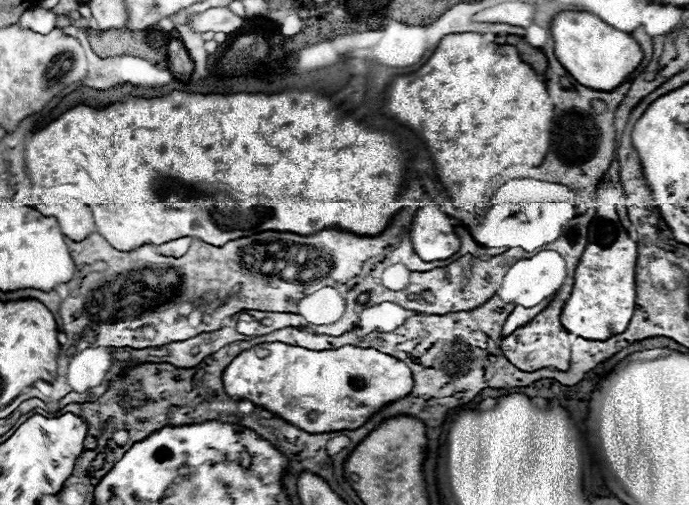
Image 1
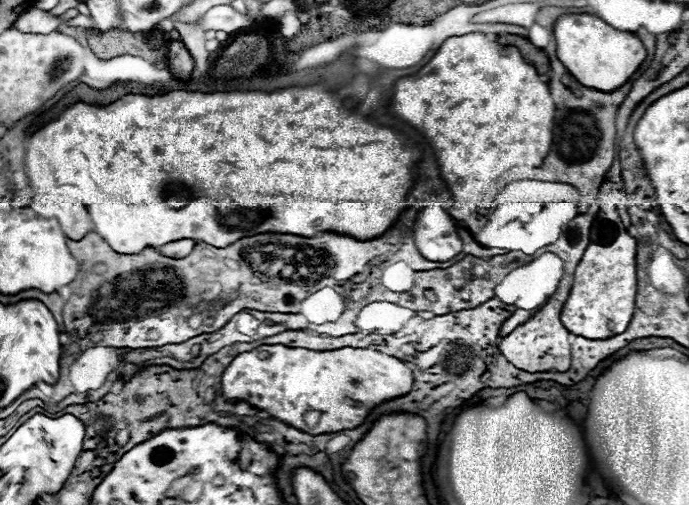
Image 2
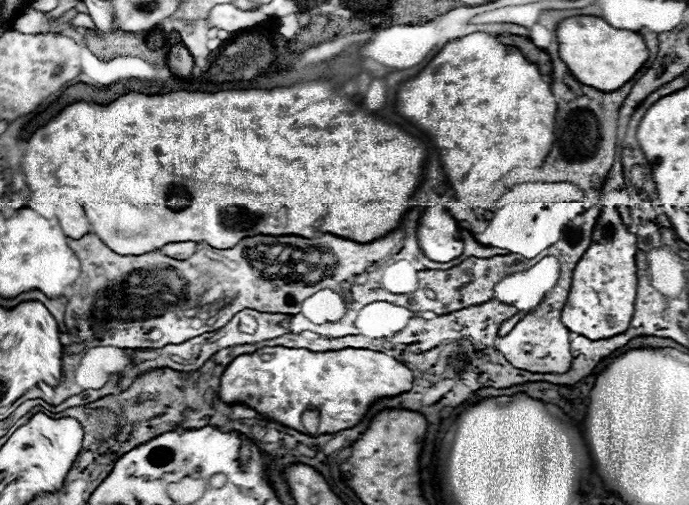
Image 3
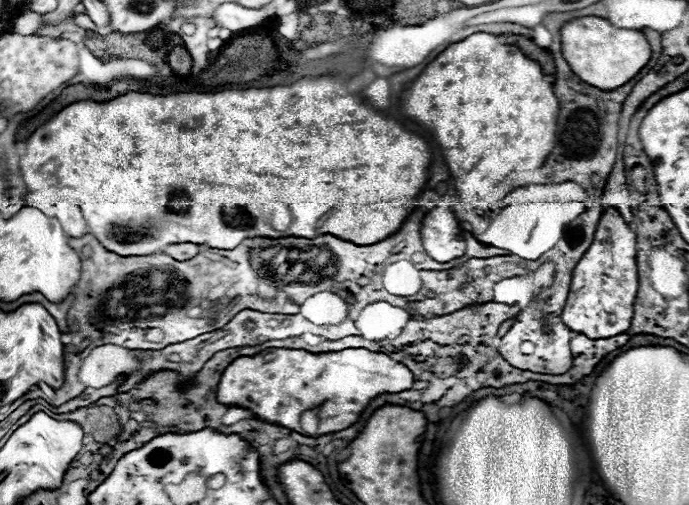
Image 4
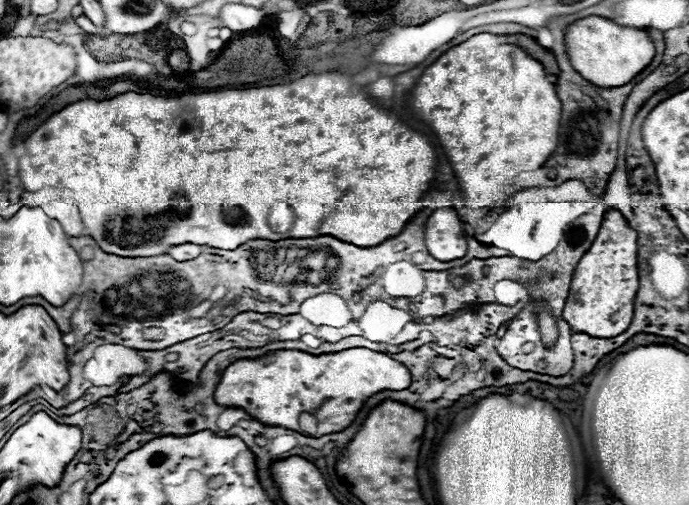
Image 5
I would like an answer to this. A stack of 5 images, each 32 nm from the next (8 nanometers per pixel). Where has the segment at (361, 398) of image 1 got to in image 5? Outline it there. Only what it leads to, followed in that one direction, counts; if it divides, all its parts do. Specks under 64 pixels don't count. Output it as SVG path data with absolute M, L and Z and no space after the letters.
M350 348L320 356L300 350L276 350L264 358L242 358L230 364L216 386L214 400L224 408L246 410L252 420L264 426L282 426L296 432L300 432L300 412L310 412L318 420L318 436L324 436L348 428L368 396L386 388L404 390L410 386L410 380L412 376L404 364L368 348Z

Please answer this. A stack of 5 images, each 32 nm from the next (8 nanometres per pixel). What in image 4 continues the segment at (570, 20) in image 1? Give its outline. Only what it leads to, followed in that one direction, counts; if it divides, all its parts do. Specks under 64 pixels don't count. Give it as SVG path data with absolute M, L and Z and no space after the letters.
M584 16L574 18L562 28L562 54L570 68L596 88L618 88L632 80L652 58L652 48L640 30L616 28L606 18Z

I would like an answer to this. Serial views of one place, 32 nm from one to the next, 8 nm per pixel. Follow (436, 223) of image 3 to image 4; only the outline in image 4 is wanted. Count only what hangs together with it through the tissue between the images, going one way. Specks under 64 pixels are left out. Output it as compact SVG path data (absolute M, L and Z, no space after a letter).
M438 206L424 218L422 244L428 256L438 262L448 262L464 256L466 242L462 238L460 222L452 210Z

